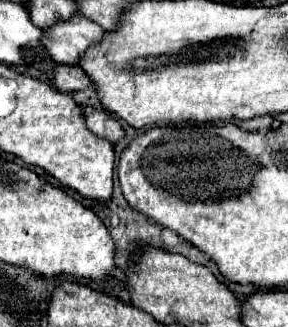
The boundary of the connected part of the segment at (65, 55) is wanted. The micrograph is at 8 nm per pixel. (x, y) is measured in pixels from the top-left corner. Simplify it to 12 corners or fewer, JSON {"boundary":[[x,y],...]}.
{"boundary":[[85,16],[47,34],[59,64],[77,66],[105,30]]}

